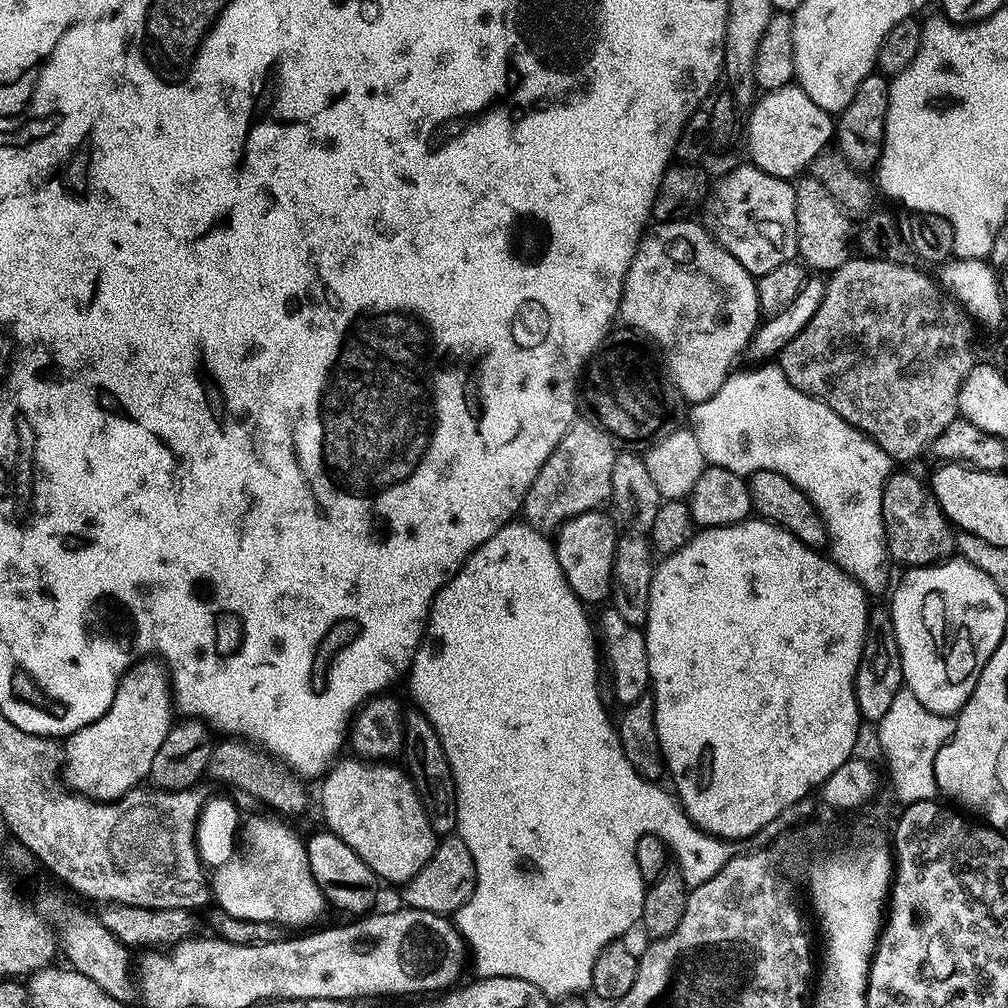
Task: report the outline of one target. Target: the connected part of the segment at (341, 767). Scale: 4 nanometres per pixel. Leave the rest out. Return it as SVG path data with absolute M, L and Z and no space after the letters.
M337 759L319 781L320 812L328 823L325 824L327 831L342 838L342 842L346 842L346 846L350 846L350 850L354 850L354 854L358 854L358 858L362 858L362 862L366 862L366 866L370 866L372 873L383 883L385 880L388 884L403 886L415 878L426 866L426 862L430 862L438 843L438 837L426 818L422 802L407 775L399 767L391 768L393 765L388 762L344 759Z

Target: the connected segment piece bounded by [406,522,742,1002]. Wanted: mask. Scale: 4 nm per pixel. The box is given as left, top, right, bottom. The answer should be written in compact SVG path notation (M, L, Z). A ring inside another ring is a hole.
M513 522L498 529L481 548L471 553L460 571L452 575L449 584L432 600L432 609L428 611L428 623L424 626L420 647L412 656L411 665L406 672L408 692L417 704L413 705L428 720L446 754L446 762L452 775L452 787L456 789L456 832L462 842L466 842L466 850L470 852L476 871L476 885L470 898L454 913L456 930L470 953L471 967L472 964L476 967L475 975L480 978L509 976L534 982L534 986L538 986L544 996L557 1002L584 994L580 992L587 993L591 989L591 970L599 952L611 942L619 941L623 932L637 927L646 887L642 874L638 874L638 862L634 858L638 838L656 836L664 841L679 867L684 883L689 886L714 878L714 874L722 870L728 860L733 860L742 852L739 843L722 840L702 831L684 813L679 799L671 791L663 792L659 783L643 780L634 770L634 766L626 762L626 754L622 754L613 717L612 720L608 717L608 712L600 701L600 688L596 685L598 648L593 635L592 638L590 636L588 616L584 611L585 605L576 597L574 590L570 590L566 574L562 574L562 568L558 566L553 541L526 522Z

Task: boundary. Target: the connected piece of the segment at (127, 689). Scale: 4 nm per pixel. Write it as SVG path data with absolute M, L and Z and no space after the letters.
M152 658L133 663L120 677L106 714L82 726L82 730L71 732L63 741L63 783L93 802L119 800L148 780L154 754L158 754L158 746L162 746L173 723L174 702L165 669Z

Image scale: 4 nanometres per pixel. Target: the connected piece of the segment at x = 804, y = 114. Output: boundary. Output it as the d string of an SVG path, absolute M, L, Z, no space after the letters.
M793 82L773 92L764 92L748 116L748 152L751 163L783 180L799 177L834 136L833 113L822 110L810 94Z

